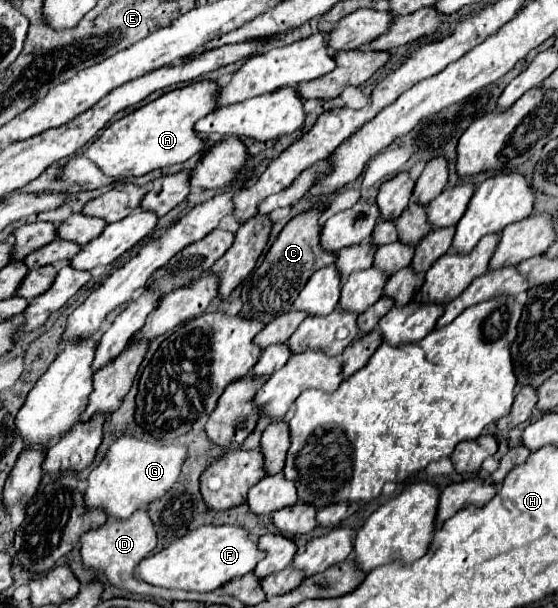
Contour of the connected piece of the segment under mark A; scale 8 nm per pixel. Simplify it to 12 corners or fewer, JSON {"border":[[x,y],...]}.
{"border":[[199,80],[107,126],[59,176],[93,190],[189,160],[221,86]]}

